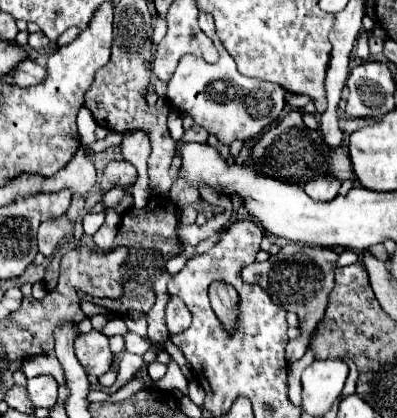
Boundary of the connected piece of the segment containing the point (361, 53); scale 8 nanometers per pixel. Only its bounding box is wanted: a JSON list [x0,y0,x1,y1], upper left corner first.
[355,31,371,61]

